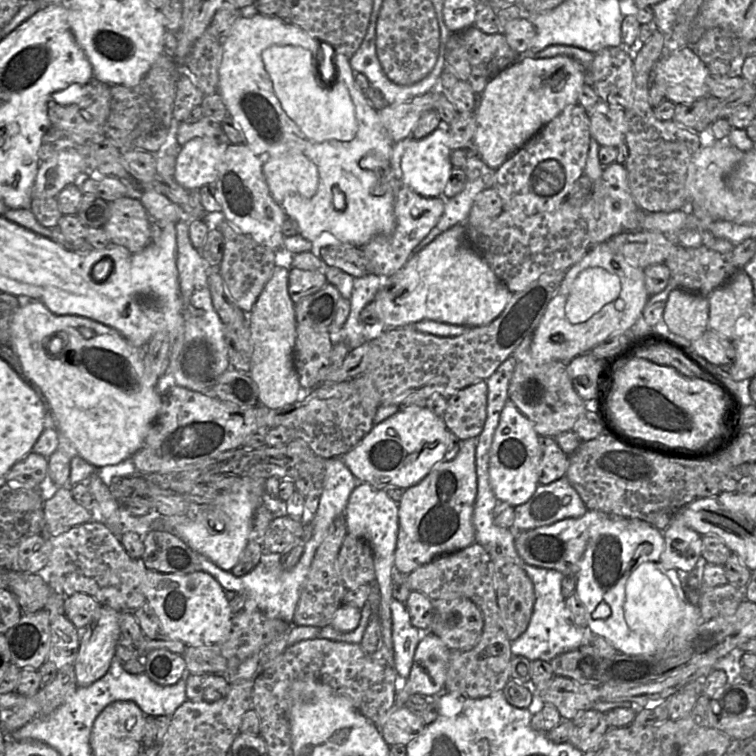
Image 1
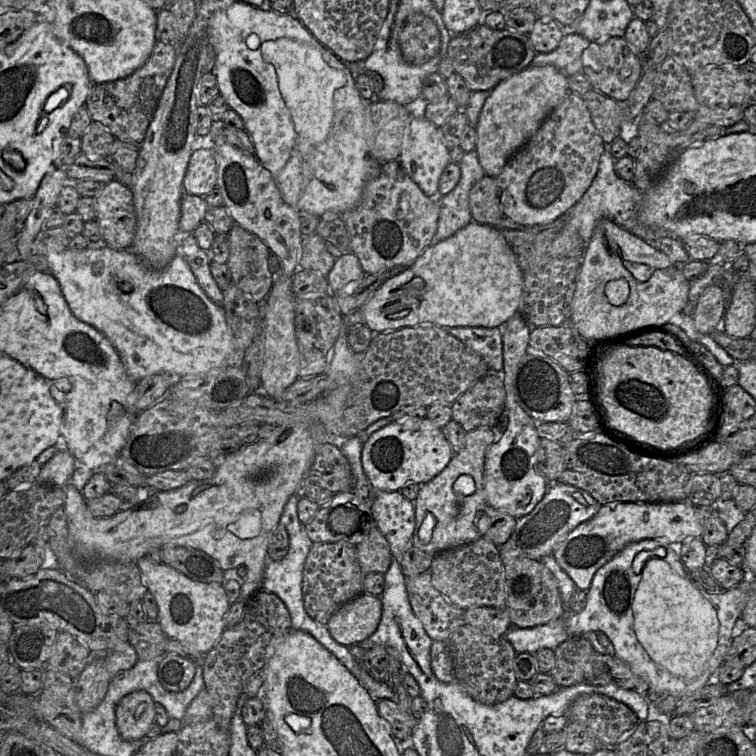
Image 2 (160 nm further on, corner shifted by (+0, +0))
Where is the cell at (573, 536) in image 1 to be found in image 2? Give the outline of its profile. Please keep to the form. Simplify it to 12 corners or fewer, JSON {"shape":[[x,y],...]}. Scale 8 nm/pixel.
{"shape":[[734,499],[611,502],[552,556],[577,587],[631,543],[701,538],[707,509],[728,535]]}

